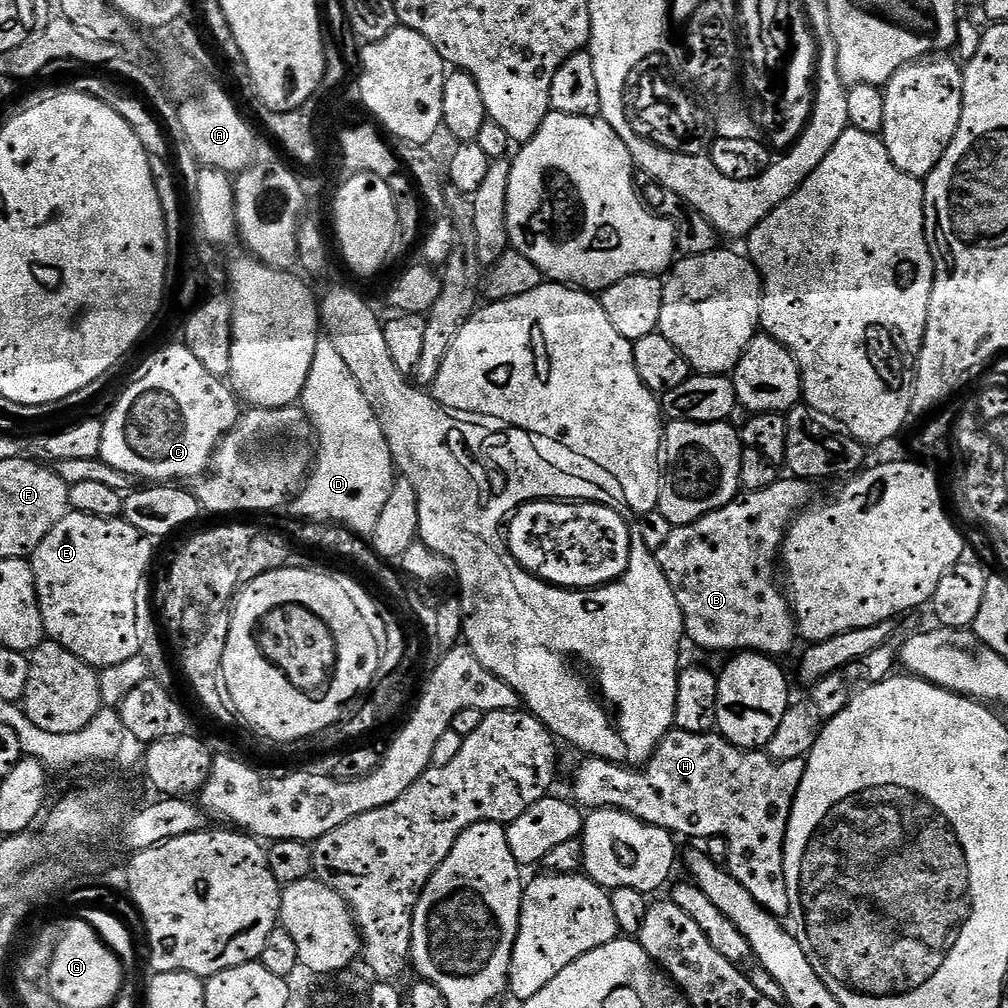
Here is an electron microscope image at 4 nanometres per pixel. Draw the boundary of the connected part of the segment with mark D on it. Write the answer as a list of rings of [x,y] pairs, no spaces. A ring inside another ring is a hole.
[[[321,338],[316,344],[314,362],[310,362],[310,374],[299,403],[312,423],[314,463],[298,495],[291,501],[291,515],[305,522],[331,522],[359,536],[371,537],[374,526],[378,526],[378,514],[382,514],[382,506],[386,506],[386,498],[390,498],[392,489],[394,465],[390,446],[386,442],[386,434],[382,434],[382,426],[378,426],[374,410],[370,410],[370,402],[366,402],[366,394],[362,394],[354,374],[350,374],[334,342],[326,338]]]

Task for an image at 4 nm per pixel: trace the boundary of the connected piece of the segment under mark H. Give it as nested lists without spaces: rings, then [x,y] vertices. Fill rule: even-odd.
[[[673,730],[660,741],[652,759],[644,767],[610,764],[607,760],[584,758],[580,773],[572,784],[571,799],[581,809],[617,808],[639,816],[642,822],[664,828],[680,836],[720,836],[728,852],[727,870],[734,879],[750,890],[750,898],[758,902],[771,916],[788,915],[788,895],[784,874],[784,839],[792,803],[804,777],[803,759],[774,760],[764,750],[735,748],[730,741],[716,734],[690,734]]]

